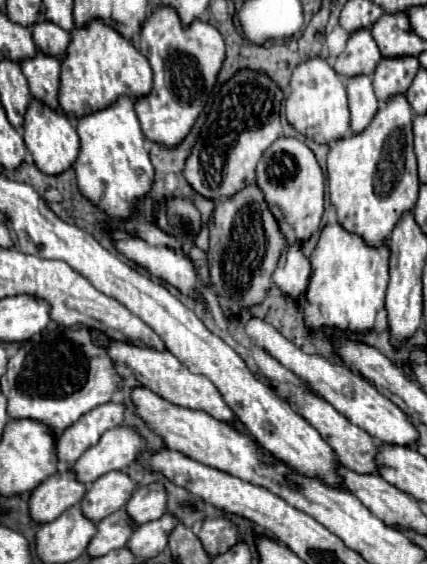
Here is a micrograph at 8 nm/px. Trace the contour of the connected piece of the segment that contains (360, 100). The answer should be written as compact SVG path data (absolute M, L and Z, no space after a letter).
M354 76L346 80L346 92L348 92L348 104L350 104L350 130L362 132L370 122L372 116L378 110L378 100L372 90L372 78L370 76Z

